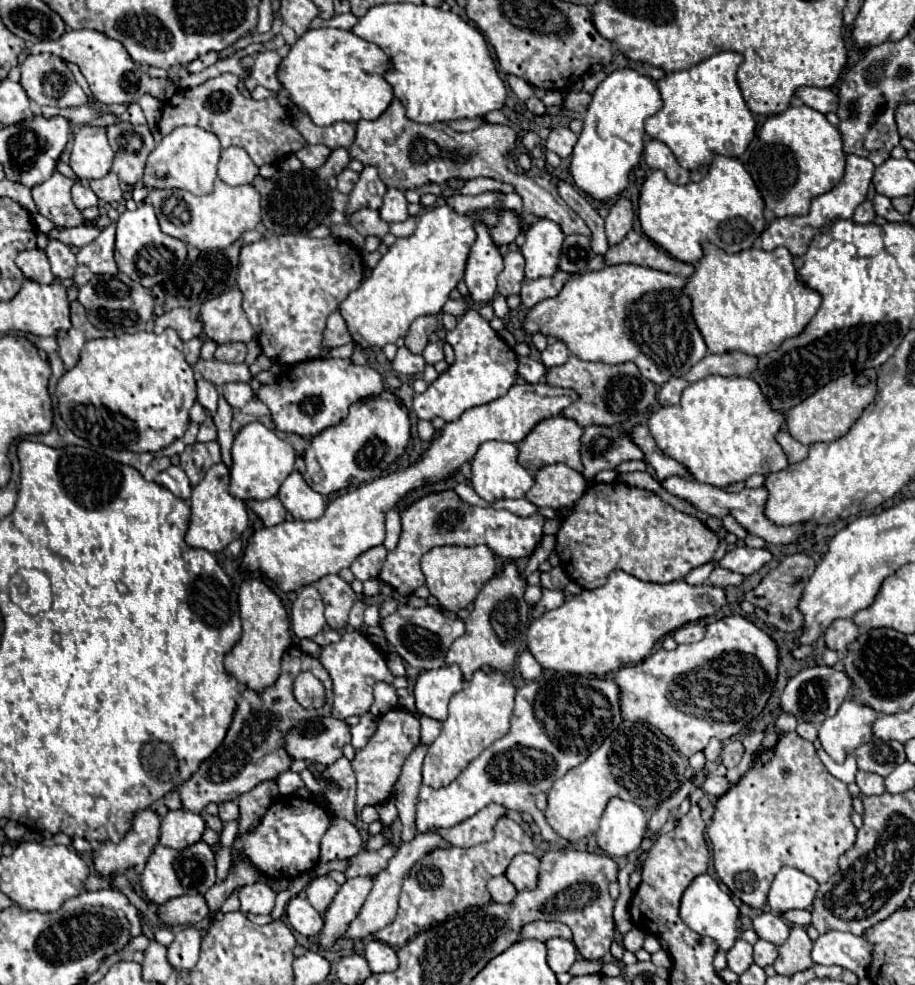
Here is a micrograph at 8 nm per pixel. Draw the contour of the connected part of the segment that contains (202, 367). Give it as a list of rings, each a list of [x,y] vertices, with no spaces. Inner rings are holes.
[[[200,358],[194,364],[194,370],[200,372],[206,380],[214,382],[216,386],[222,386],[226,382],[250,382],[252,380],[252,374],[246,364],[228,364],[228,362],[220,362],[216,358],[212,358],[212,360]]]

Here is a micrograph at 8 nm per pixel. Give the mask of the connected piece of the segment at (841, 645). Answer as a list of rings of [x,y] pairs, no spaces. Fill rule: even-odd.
[[[844,618],[844,620],[834,620],[830,624],[830,628],[824,634],[828,648],[840,652],[846,650],[848,644],[852,644],[858,638],[858,626],[854,624],[852,618]]]

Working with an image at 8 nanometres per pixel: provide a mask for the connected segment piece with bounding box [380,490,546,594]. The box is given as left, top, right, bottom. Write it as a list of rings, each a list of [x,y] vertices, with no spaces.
[[[452,490],[428,494],[428,496],[420,498],[412,506],[404,508],[400,512],[400,518],[402,518],[400,542],[394,550],[388,552],[382,572],[380,572],[380,580],[388,582],[400,594],[412,594],[418,586],[424,584],[424,574],[418,572],[418,564],[420,564],[420,558],[424,556],[424,552],[428,552],[434,546],[486,544],[486,546],[490,546],[490,550],[496,556],[500,556],[504,560],[518,560],[518,558],[526,558],[534,552],[534,548],[542,540],[542,528],[546,522],[544,516],[538,512],[522,518],[508,510],[472,506],[472,504],[464,502]]]

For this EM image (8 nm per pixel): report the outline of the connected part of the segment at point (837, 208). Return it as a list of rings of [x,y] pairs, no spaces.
[[[848,154],[846,156],[846,172],[844,172],[844,178],[840,180],[840,184],[836,184],[832,190],[816,196],[810,204],[808,214],[776,218],[762,234],[762,250],[768,252],[768,250],[774,250],[776,246],[786,246],[792,256],[802,256],[808,250],[808,244],[812,242],[812,238],[816,234],[820,234],[822,230],[828,230],[838,218],[852,218],[856,206],[866,200],[868,186],[872,182],[872,174],[874,174],[874,164],[868,158]]]

